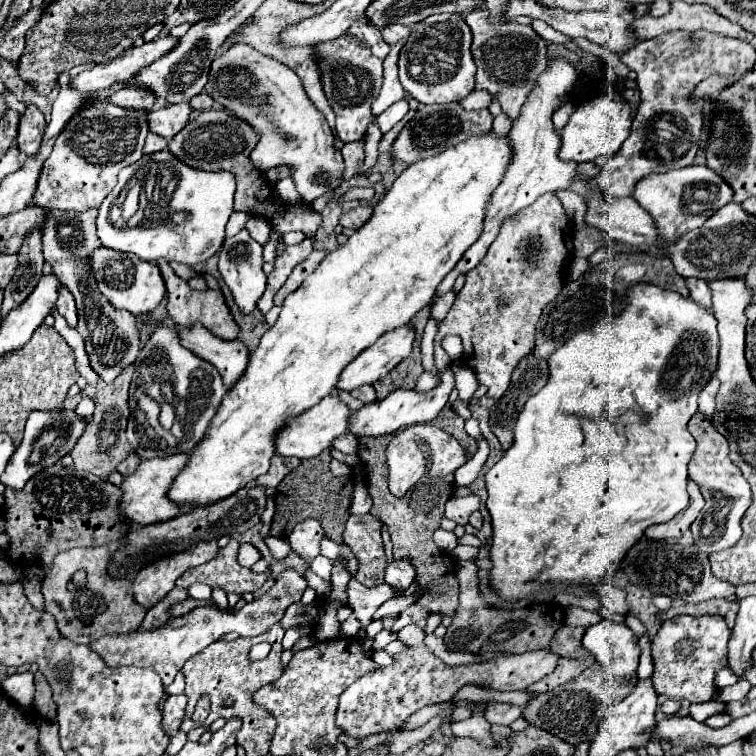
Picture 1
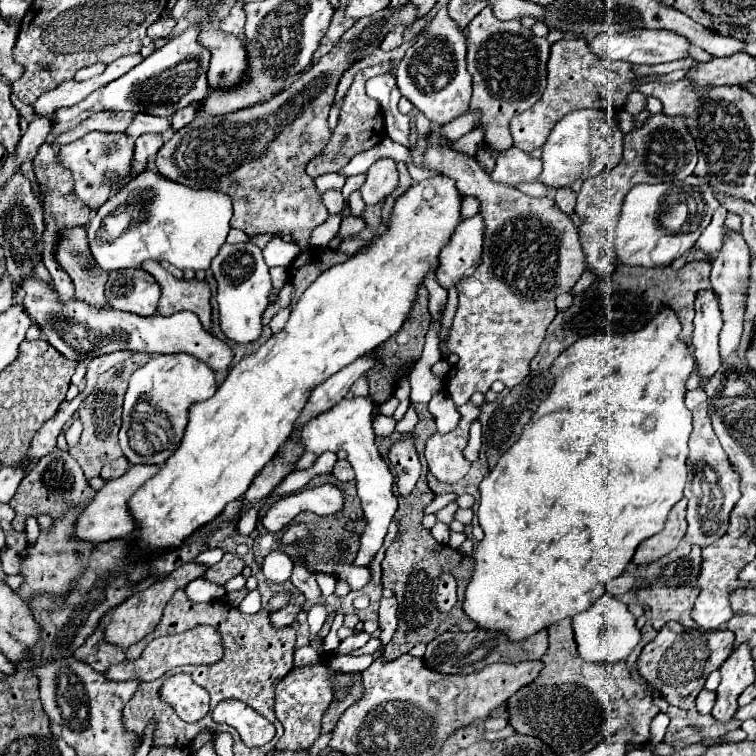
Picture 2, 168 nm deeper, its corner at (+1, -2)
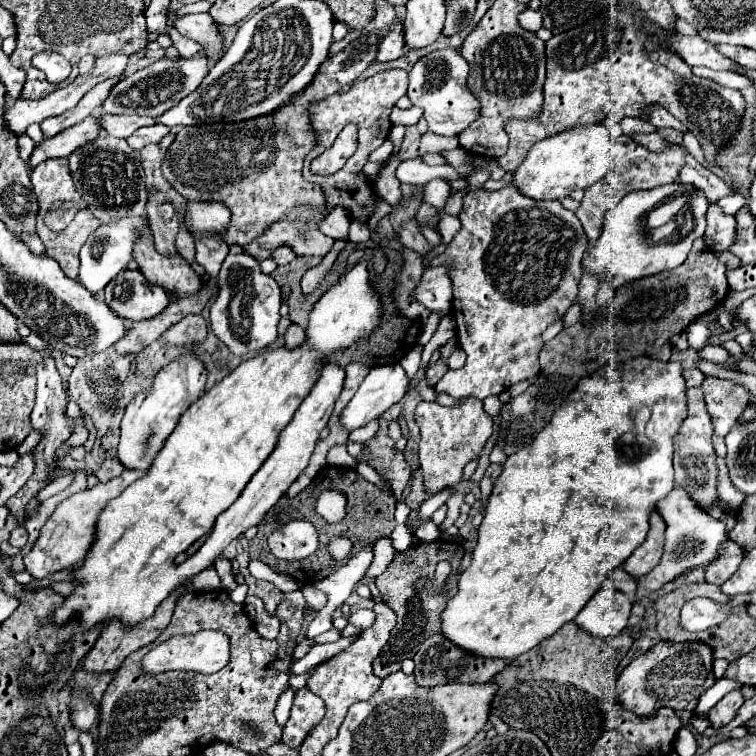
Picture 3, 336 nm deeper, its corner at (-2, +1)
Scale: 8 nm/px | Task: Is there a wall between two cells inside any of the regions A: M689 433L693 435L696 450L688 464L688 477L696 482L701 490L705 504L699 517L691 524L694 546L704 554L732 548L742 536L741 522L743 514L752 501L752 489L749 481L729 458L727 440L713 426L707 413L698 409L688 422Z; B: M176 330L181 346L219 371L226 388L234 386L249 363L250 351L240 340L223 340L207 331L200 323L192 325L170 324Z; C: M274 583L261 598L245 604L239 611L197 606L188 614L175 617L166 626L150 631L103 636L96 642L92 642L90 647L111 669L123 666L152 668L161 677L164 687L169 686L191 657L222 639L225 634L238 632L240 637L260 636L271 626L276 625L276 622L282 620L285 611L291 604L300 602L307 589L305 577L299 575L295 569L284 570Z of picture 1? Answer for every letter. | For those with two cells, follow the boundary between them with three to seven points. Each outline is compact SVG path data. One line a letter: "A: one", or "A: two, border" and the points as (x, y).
A: one
B: one
C: one

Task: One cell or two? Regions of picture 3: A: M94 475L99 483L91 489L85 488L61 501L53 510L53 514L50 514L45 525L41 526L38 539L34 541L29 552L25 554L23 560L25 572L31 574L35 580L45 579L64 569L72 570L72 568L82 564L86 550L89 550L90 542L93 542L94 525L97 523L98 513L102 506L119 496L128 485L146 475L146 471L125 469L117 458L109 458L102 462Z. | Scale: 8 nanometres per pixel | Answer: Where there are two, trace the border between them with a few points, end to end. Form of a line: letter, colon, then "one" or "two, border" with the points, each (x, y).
A: two, border (125, 470), (116, 477), (99, 482)

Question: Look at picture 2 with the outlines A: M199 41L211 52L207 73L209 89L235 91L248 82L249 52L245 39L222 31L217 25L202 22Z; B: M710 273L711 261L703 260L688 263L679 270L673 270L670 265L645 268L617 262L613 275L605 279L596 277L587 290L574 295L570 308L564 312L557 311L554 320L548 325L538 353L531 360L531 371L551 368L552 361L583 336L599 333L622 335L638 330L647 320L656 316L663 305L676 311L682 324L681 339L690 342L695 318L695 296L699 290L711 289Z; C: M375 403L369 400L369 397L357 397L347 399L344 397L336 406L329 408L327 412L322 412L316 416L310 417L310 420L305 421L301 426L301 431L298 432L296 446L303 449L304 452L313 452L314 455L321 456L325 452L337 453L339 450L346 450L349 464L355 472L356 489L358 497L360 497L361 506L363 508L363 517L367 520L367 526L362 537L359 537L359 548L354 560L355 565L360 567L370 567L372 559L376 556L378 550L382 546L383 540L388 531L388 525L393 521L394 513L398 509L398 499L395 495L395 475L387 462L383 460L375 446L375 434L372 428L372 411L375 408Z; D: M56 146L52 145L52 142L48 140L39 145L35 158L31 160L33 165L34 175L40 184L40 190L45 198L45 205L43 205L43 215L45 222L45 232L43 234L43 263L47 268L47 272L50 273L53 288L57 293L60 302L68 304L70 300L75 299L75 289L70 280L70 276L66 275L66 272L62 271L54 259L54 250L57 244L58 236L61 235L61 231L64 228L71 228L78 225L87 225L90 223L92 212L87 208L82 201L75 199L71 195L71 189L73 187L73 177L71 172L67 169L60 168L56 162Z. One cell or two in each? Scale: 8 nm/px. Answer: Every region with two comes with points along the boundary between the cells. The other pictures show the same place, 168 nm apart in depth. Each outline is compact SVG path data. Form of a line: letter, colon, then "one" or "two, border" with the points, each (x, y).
A: one
B: one
C: one
D: one

